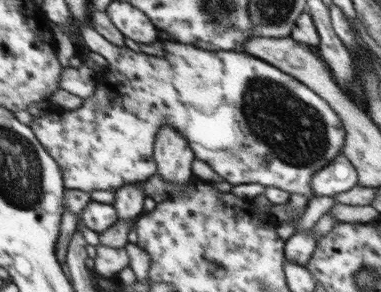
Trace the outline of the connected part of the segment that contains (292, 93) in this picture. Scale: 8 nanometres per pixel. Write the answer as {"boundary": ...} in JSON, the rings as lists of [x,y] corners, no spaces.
{"boundary":[[[77,22],[75,32],[88,50],[106,58],[108,65],[96,81],[93,94],[84,99],[81,107],[68,111],[51,107],[43,116],[33,117],[29,124],[59,165],[65,189],[89,194],[95,190],[115,192],[121,184],[147,181],[156,168],[156,134],[166,124],[187,140],[196,159],[206,162],[229,184],[257,183],[289,194],[303,194],[308,199],[315,196],[311,189],[313,176],[342,152],[346,130],[335,109],[300,80],[260,58],[231,49],[223,52],[225,58],[219,58],[217,52],[173,40],[164,42],[167,55],[159,57],[111,44],[90,22]]]}

